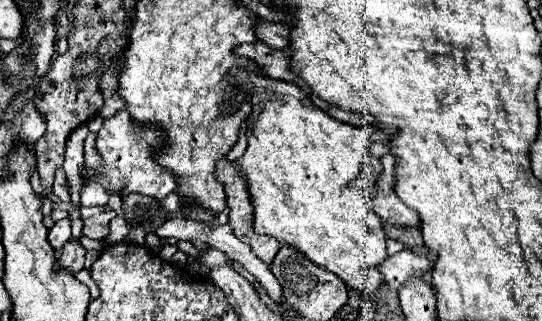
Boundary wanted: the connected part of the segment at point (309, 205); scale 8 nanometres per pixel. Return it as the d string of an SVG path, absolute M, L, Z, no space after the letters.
M231 68L227 74L225 74L225 80L231 80L235 90L239 90L239 94L245 94L245 100L251 104L251 114L247 116L247 140L249 140L249 146L245 150L245 154L237 160L237 168L239 168L239 174L241 178L247 182L247 190L249 190L249 196L251 196L251 204L255 208L255 214L253 214L253 224L255 224L255 232L257 234L267 234L267 236L273 236L277 238L281 244L293 244L293 248L297 248L299 252L303 252L309 260L313 260L317 266L329 270L329 272L335 272L347 286L359 290L359 292L375 292L383 280L381 280L381 272L379 272L379 264L387 258L387 252L385 252L385 232L383 232L383 224L379 220L379 216L373 212L371 204L369 204L369 198L353 186L353 180L361 174L363 170L363 160L365 160L365 154L367 154L367 148L371 144L371 134L377 130L375 126L351 126L351 124L345 124L345 122L339 122L335 120L333 116L329 116L325 110L317 108L309 94L303 92L299 86L291 84L291 82L281 82L281 80L273 80L273 78L267 78L263 74L253 74L253 72L245 72L245 68Z

